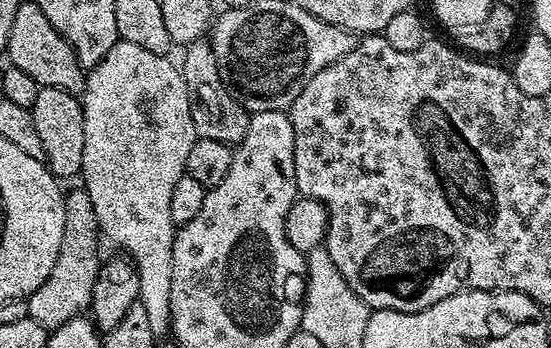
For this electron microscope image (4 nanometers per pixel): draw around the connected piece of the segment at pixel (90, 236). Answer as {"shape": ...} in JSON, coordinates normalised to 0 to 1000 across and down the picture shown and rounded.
{"shape":[[[138,537],[129,552],[123,549],[114,572],[118,578],[118,647],[109,727],[103,730],[102,759],[94,767],[82,816],[73,819],[73,830],[51,856],[54,914],[80,934],[87,951],[151,902],[162,885],[169,825],[185,764],[185,741],[181,744],[178,733],[181,667],[165,566],[154,540]]]}

